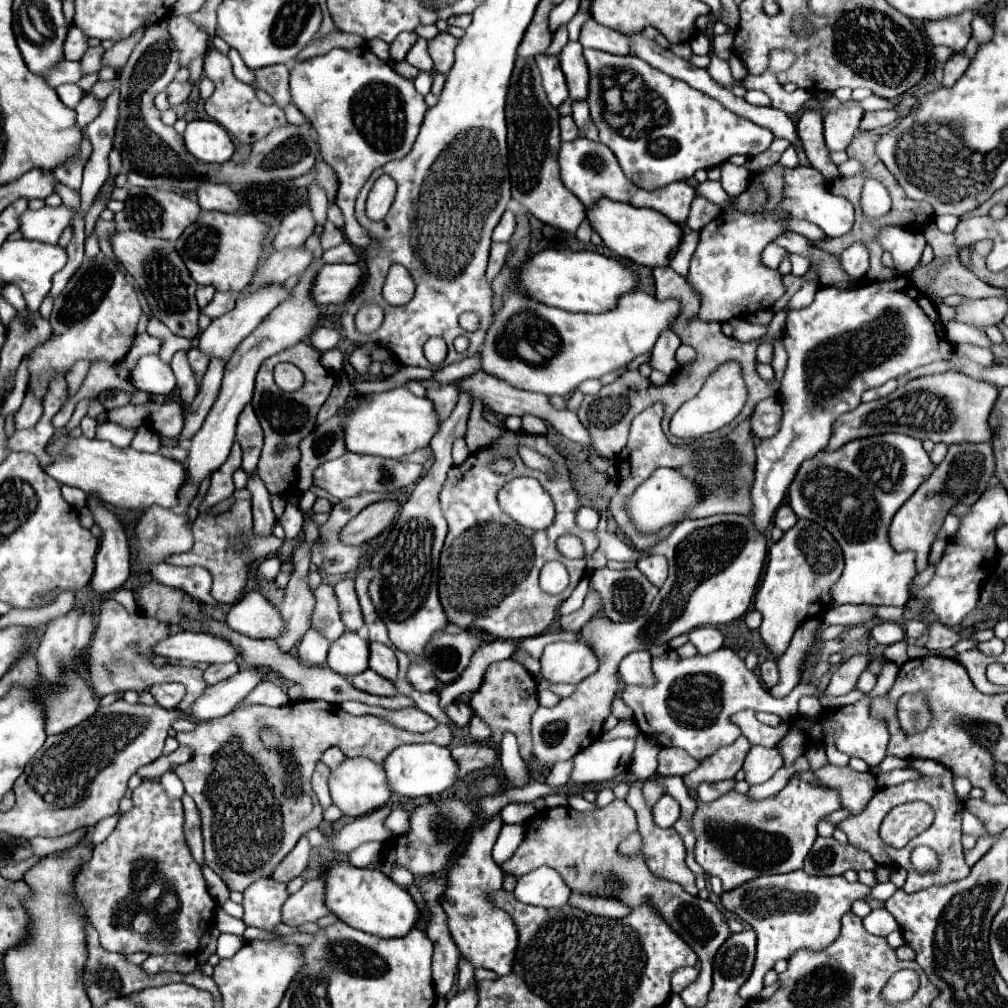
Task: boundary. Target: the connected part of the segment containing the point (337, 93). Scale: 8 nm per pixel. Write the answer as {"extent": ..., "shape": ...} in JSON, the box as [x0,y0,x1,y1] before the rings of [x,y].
{"extent":[290,46,428,248],"shape":[[[366,46],[354,48],[354,50],[334,48],[324,56],[314,56],[304,62],[296,62],[290,70],[290,94],[292,94],[292,102],[296,104],[296,108],[308,118],[308,122],[312,124],[312,128],[318,134],[322,160],[328,166],[332,166],[334,172],[338,174],[340,188],[336,194],[336,204],[346,218],[344,234],[348,236],[352,246],[364,248],[370,242],[370,238],[362,230],[358,220],[354,218],[354,200],[356,200],[358,192],[362,190],[362,186],[366,184],[372,170],[384,166],[390,160],[404,158],[412,150],[412,144],[418,136],[422,118],[428,110],[424,96],[416,92],[412,80],[398,76],[390,68],[388,62],[374,56]]]}

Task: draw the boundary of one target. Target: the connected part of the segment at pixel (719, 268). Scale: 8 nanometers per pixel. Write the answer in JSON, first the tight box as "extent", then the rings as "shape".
{"extent":[688,210,786,322],"shape":[[[724,210],[708,226],[704,226],[688,270],[688,282],[692,282],[692,288],[700,294],[702,300],[698,312],[698,318],[702,322],[726,322],[730,318],[746,318],[750,312],[771,308],[776,298],[782,296],[782,274],[778,270],[768,270],[760,264],[760,252],[780,232],[786,232],[786,228],[774,222],[770,214],[742,214],[736,210]]]}

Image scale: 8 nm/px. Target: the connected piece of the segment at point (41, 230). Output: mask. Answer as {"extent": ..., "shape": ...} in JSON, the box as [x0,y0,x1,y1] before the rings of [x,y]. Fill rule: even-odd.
{"extent":[20,204,74,244],"shape":[[[66,204],[58,208],[44,206],[42,210],[26,210],[26,214],[20,218],[20,232],[24,238],[58,244],[64,228],[72,224],[72,216],[74,210],[70,210]]]}

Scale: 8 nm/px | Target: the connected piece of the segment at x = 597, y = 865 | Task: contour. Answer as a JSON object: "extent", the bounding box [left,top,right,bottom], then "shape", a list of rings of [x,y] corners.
{"extent":[502,800,730,1007],"shape":[[[614,800],[612,804],[594,812],[576,812],[568,806],[546,808],[538,812],[528,824],[526,838],[522,840],[516,854],[502,864],[504,874],[514,874],[516,878],[536,870],[540,866],[550,866],[566,878],[572,890],[584,894],[606,894],[622,898],[630,908],[646,902],[654,904],[656,910],[670,922],[670,926],[694,948],[700,960],[700,974],[694,984],[680,992],[680,998],[687,1007],[702,1007],[712,986],[712,960],[716,950],[730,936],[724,914],[710,900],[688,894],[682,886],[662,880],[650,874],[642,856],[626,858],[618,854],[616,846],[622,838],[636,830],[636,816],[624,800]]]}

